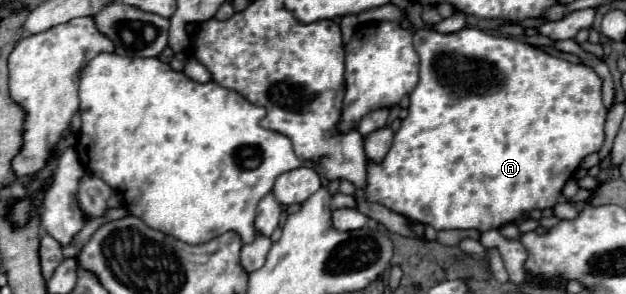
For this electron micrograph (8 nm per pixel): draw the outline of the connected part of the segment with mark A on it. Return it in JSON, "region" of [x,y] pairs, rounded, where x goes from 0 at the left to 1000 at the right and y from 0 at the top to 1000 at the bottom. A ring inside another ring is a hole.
{"region":[[[740,95],[724,116],[704,116],[695,102],[663,102],[660,109],[660,156],[669,184],[673,231],[669,231],[669,286],[653,327],[653,395],[641,415],[637,449],[628,469],[628,497],[618,517],[609,558],[589,551],[589,619],[583,646],[570,646],[577,673],[605,687],[628,721],[653,735],[673,762],[688,762],[695,782],[717,782],[717,776],[759,776],[765,789],[800,776],[819,748],[835,748],[839,721],[845,714],[867,714],[883,707],[890,694],[890,667],[896,660],[903,619],[922,585],[928,544],[954,517],[963,497],[963,422],[970,395],[970,367],[960,340],[960,265],[950,252],[944,224],[915,218],[899,197],[880,190],[864,177],[839,143],[807,129],[807,122],[784,122],[762,95]]]}

